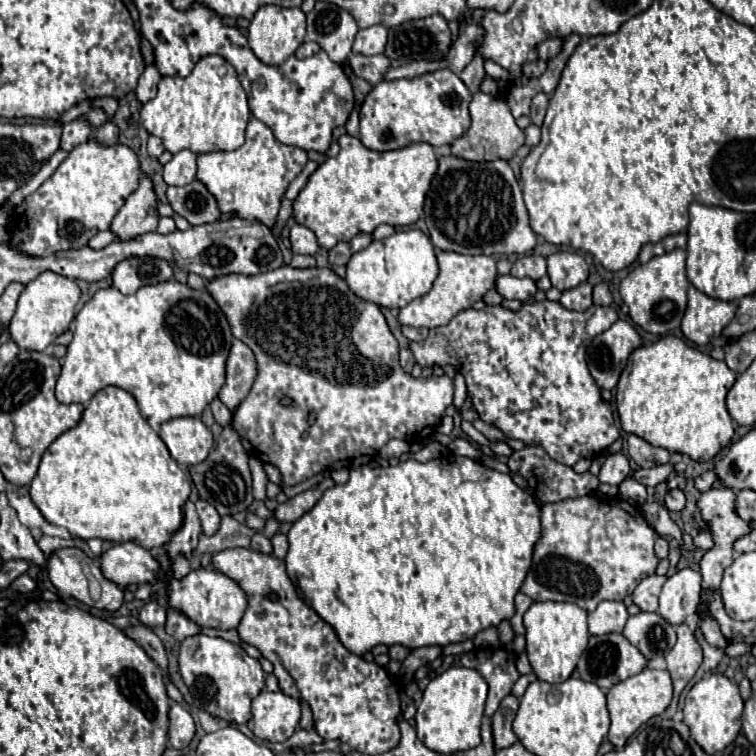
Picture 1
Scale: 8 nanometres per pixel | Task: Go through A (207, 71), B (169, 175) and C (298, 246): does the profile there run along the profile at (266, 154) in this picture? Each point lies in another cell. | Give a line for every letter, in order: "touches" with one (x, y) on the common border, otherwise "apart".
A: touches (229, 150)
B: touches (196, 165)
C: apart

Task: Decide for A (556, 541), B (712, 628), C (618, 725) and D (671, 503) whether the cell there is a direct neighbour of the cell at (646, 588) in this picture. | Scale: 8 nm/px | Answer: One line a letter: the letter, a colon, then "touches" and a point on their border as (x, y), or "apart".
A: touches (640, 582)
B: apart
C: apart
D: apart

